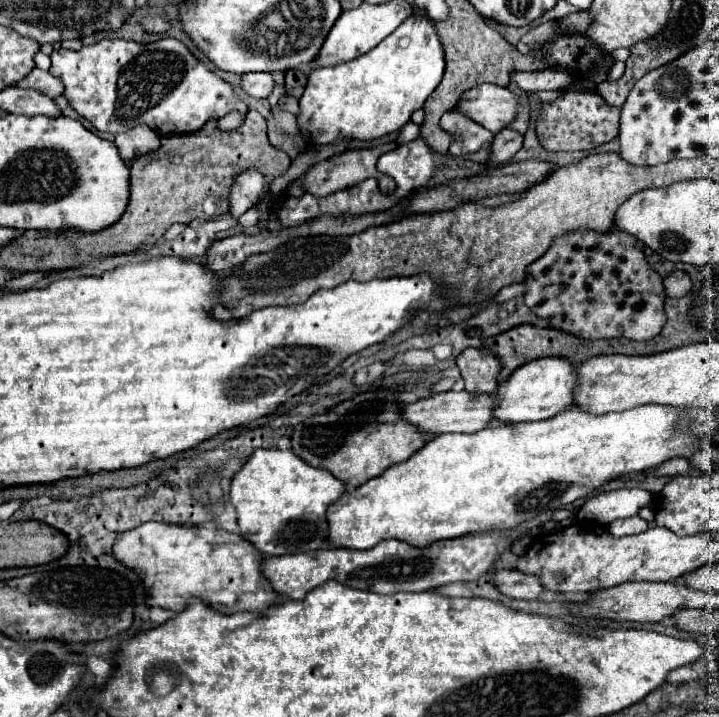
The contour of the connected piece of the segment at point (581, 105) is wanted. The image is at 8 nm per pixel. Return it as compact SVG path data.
M566 90L552 102L542 104L542 116L536 118L536 134L546 150L592 150L618 136L620 108L608 106L600 94Z

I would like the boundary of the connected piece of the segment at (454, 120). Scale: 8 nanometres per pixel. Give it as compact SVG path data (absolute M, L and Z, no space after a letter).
M448 110L440 118L440 128L444 132L452 134L452 138L454 138L450 144L450 150L448 150L448 154L454 158L468 156L468 154L480 150L482 144L490 144L490 140L494 138L494 134L490 134L480 124L466 118L464 114L458 114L456 110Z

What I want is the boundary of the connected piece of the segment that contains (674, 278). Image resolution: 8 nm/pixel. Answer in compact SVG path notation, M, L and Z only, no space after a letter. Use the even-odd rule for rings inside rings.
M674 272L668 278L664 278L664 288L666 288L666 296L670 298L686 296L692 288L692 280L686 272Z

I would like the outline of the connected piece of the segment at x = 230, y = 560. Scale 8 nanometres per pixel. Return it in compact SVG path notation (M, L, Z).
M146 522L118 534L112 556L140 576L150 594L146 606L180 612L186 606L180 598L194 596L214 606L220 614L234 614L240 610L264 612L278 598L270 582L260 574L262 554L240 534L222 528L186 528L178 524Z

